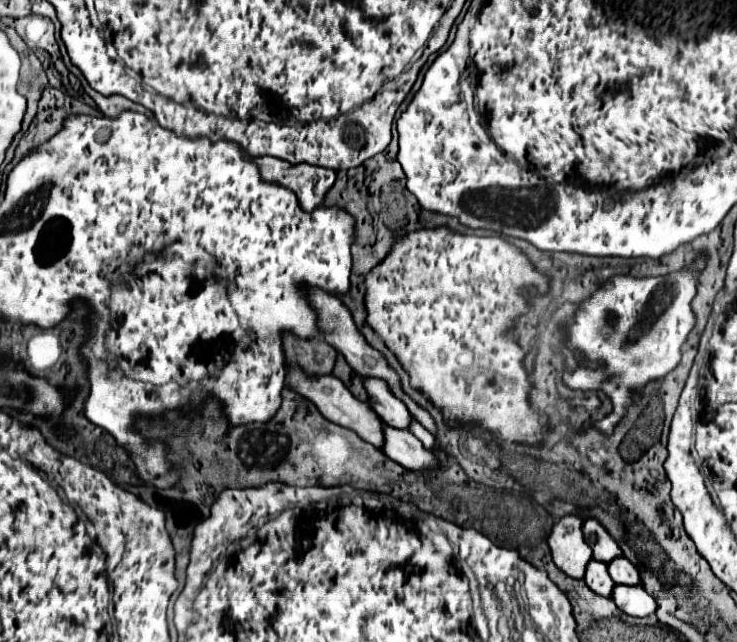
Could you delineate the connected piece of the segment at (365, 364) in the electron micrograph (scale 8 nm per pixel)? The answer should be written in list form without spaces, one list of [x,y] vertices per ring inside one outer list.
[[[315,290],[311,296],[313,296],[311,304],[317,308],[317,314],[319,314],[319,326],[321,326],[323,334],[325,334],[325,340],[327,340],[331,346],[335,346],[337,352],[341,352],[341,354],[345,356],[345,360],[349,362],[349,366],[351,366],[359,376],[363,376],[363,378],[381,378],[381,380],[385,380],[387,386],[389,386],[389,390],[393,392],[393,396],[397,396],[401,402],[405,402],[407,408],[409,408],[409,412],[411,412],[411,416],[413,416],[423,428],[427,428],[427,430],[435,436],[435,434],[437,434],[437,424],[435,424],[431,412],[429,412],[427,408],[421,408],[411,396],[407,396],[407,394],[403,392],[399,374],[389,366],[385,354],[381,354],[379,350],[375,350],[373,346],[367,344],[365,336],[363,336],[363,334],[359,332],[359,328],[355,326],[353,316],[349,314],[349,308],[345,308],[345,304],[341,304],[335,296],[331,296],[331,294],[327,294],[327,292]]]

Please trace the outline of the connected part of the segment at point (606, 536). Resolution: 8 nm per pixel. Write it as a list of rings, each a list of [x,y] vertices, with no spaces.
[[[585,520],[585,526],[583,526],[583,532],[585,532],[585,538],[589,540],[591,548],[593,548],[593,558],[599,560],[599,562],[607,562],[621,556],[621,546],[617,544],[617,540],[603,528],[603,524],[599,520]]]

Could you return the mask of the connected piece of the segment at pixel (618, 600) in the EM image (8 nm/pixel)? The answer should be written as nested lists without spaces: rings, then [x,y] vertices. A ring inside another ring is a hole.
[[[615,586],[615,604],[629,616],[653,616],[657,612],[657,600],[645,592],[643,586]]]

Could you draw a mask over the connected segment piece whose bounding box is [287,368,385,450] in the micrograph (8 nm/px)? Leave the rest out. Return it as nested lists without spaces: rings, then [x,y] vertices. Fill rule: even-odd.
[[[291,368],[291,370],[287,370],[287,384],[293,390],[301,392],[307,400],[311,400],[327,420],[331,420],[331,422],[335,422],[339,426],[355,430],[363,440],[367,440],[369,444],[373,444],[379,450],[381,450],[381,444],[385,444],[385,432],[383,432],[381,416],[377,416],[377,412],[371,408],[371,404],[361,402],[359,398],[355,398],[349,392],[349,388],[339,378],[335,378],[335,376],[321,376],[317,380],[315,378],[309,380],[301,370]]]

